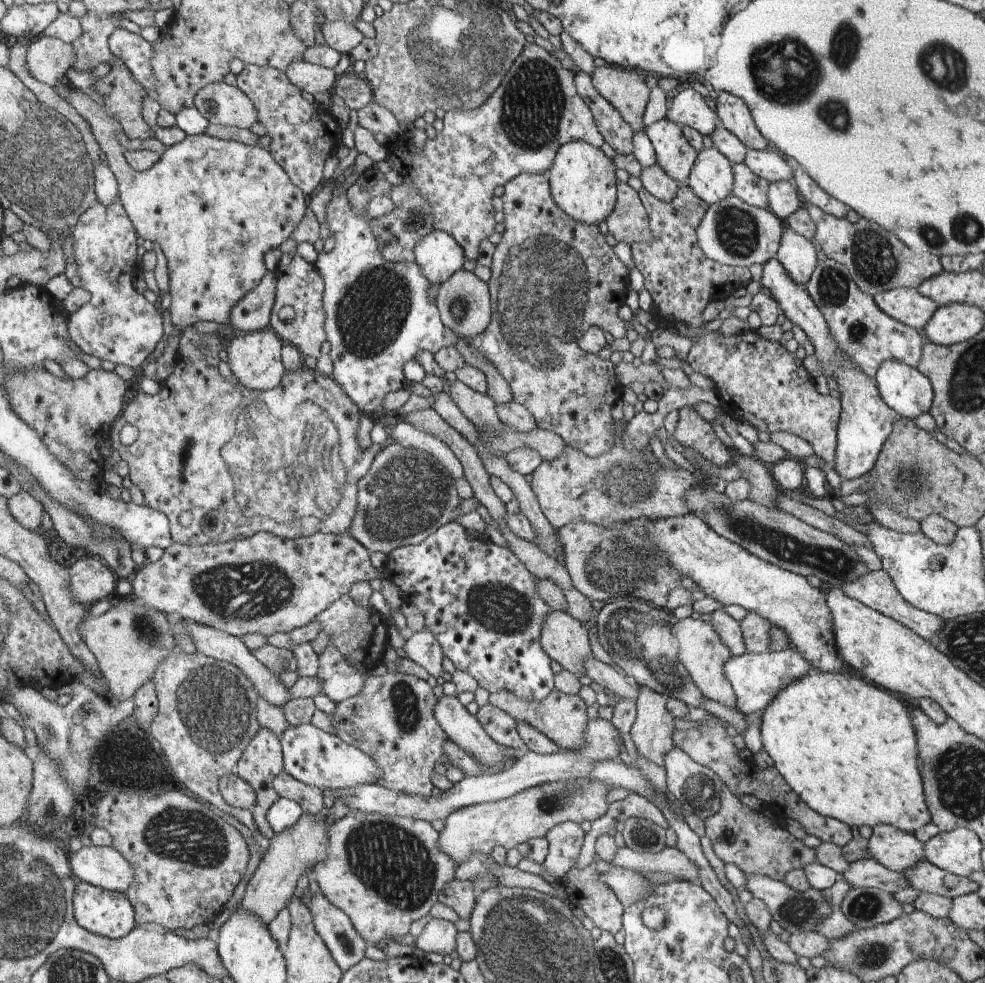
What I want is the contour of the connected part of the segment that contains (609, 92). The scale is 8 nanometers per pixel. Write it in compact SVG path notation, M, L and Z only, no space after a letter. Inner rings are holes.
M607 65L595 68L591 80L596 91L628 122L633 134L645 131L643 116L651 90L642 74Z

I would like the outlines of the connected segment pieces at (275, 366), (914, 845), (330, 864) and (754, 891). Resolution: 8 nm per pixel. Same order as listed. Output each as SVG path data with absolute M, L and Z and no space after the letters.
M270 330L240 334L234 340L230 340L230 344L228 344L227 363L232 374L236 376L243 387L256 391L273 390L275 387L279 387L280 380L283 380L285 376L284 366L282 366L282 360L280 360L280 350L282 350L282 342Z
M878 824L869 839L872 857L892 871L903 872L924 859L924 842L915 834L896 827Z
M348 813L328 828L328 853L312 871L322 895L346 912L354 929L369 945L408 934L414 920L425 919L438 894L454 878L452 858L439 848L439 832L430 823L411 817Z
M746 873L745 875L746 890L753 898L762 900L772 919L790 934L816 931L816 926L834 911L820 890L811 887L809 890L800 892L784 884L783 881L769 878L764 874Z

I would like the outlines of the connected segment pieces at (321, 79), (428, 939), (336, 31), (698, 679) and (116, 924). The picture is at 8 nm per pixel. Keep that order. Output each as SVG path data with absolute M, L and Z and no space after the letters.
M307 61L292 63L286 74L292 84L312 95L332 91L338 78L333 69Z
M432 918L416 940L418 950L428 954L440 954L443 957L452 954L457 948L457 930L452 922Z
M327 20L321 25L321 30L327 46L340 54L349 55L363 39L362 32L356 28L354 22Z
M691 617L680 621L676 618L675 634L680 642L679 660L683 662L684 668L691 676L691 680L695 682L704 697L738 710L738 698L725 673L725 667L731 662L732 656L735 656L735 654L727 648L711 622L704 622L704 620Z
M88 882L76 884L76 921L88 932L110 939L124 939L135 927L135 910L131 902L120 892L95 887Z

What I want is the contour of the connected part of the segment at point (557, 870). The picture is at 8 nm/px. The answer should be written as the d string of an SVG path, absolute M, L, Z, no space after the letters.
M568 821L553 827L545 837L548 840L548 855L543 863L544 870L556 880L564 881L574 864L584 842L584 832L576 822Z

